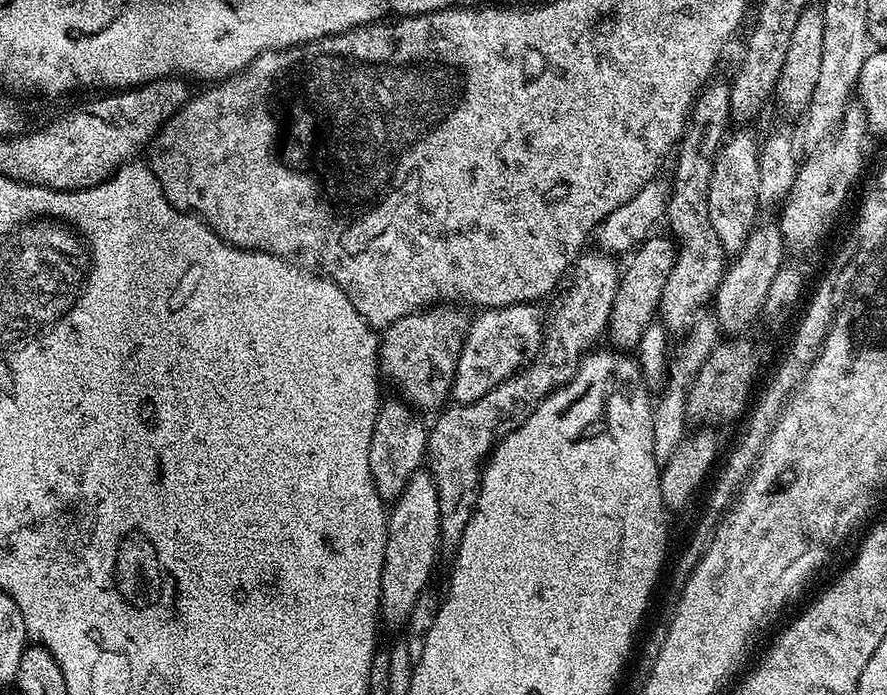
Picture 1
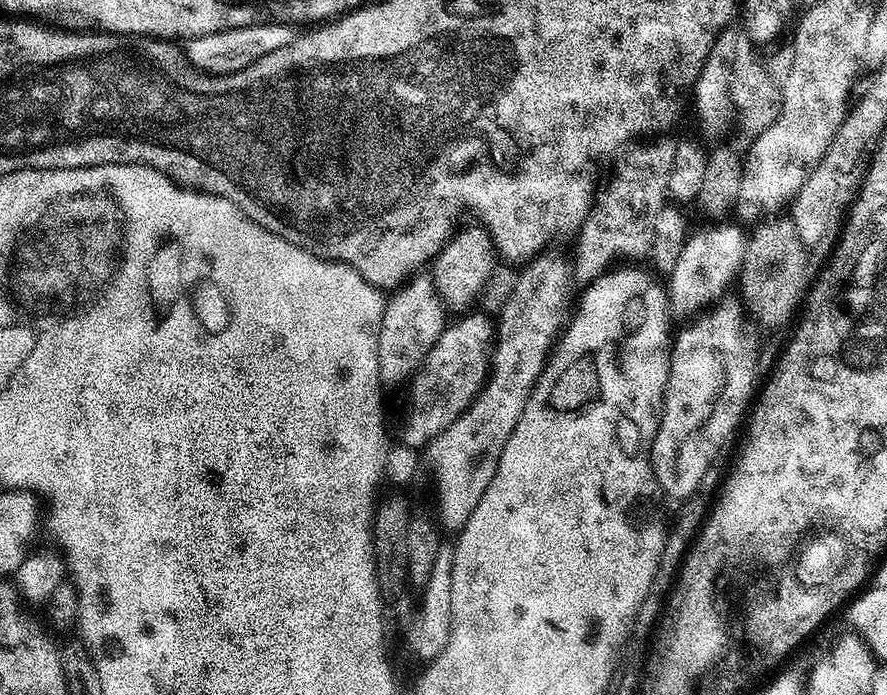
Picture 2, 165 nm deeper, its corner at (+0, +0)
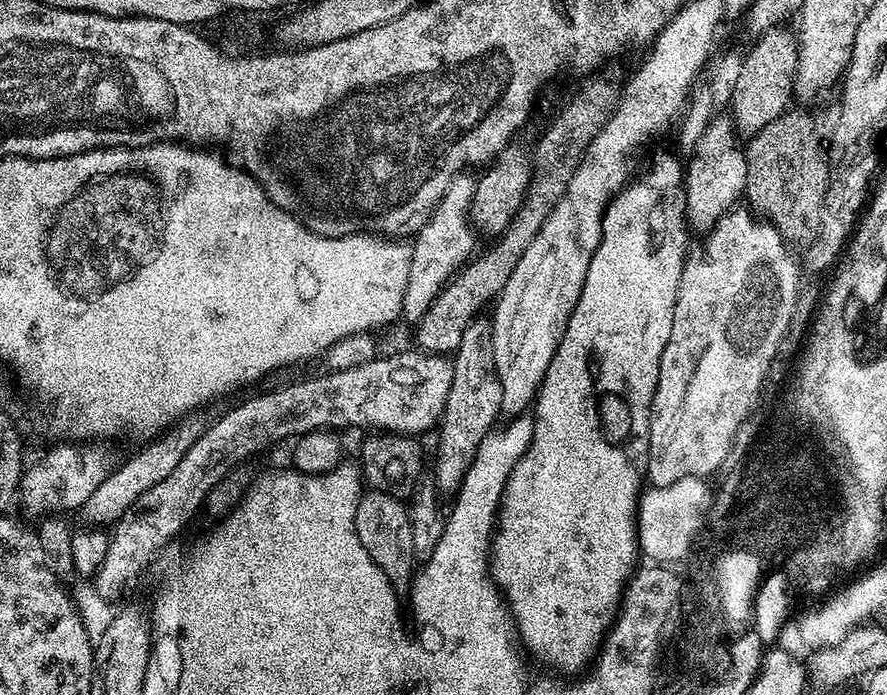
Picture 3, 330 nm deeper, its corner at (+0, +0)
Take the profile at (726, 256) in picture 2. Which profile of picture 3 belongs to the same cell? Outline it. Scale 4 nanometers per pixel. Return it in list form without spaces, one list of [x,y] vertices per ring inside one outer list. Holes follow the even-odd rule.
[[[716,114],[708,121],[705,132],[698,138],[692,155],[687,157],[684,169],[684,193],[686,194],[686,210],[684,215],[691,227],[711,230],[718,218],[725,216],[729,208],[737,203],[736,199],[744,196],[748,162],[743,151],[732,139],[738,133],[728,114]]]

